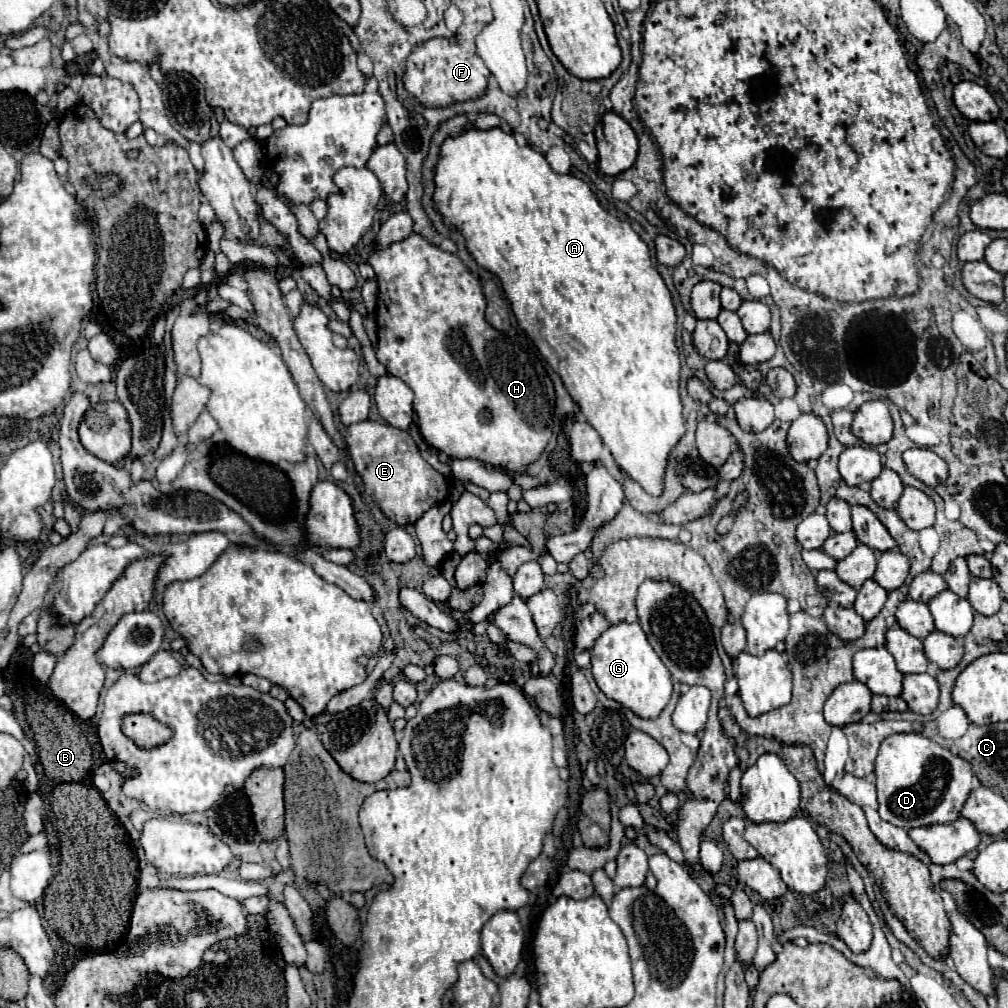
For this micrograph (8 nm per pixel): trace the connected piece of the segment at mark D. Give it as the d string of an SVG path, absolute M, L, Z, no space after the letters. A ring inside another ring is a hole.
M910 732L888 736L876 756L876 788L880 818L902 828L946 824L960 816L966 796L972 790L972 766L930 738Z

